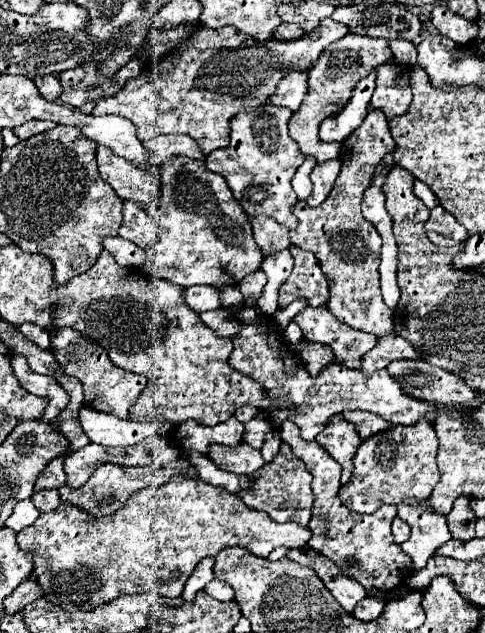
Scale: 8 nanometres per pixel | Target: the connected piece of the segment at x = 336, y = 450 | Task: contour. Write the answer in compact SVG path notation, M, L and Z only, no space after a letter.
M334 416L328 426L316 436L316 442L324 446L324 450L342 466L342 484L346 484L352 476L352 458L356 448L360 446L360 436L352 424L348 424L342 416Z

